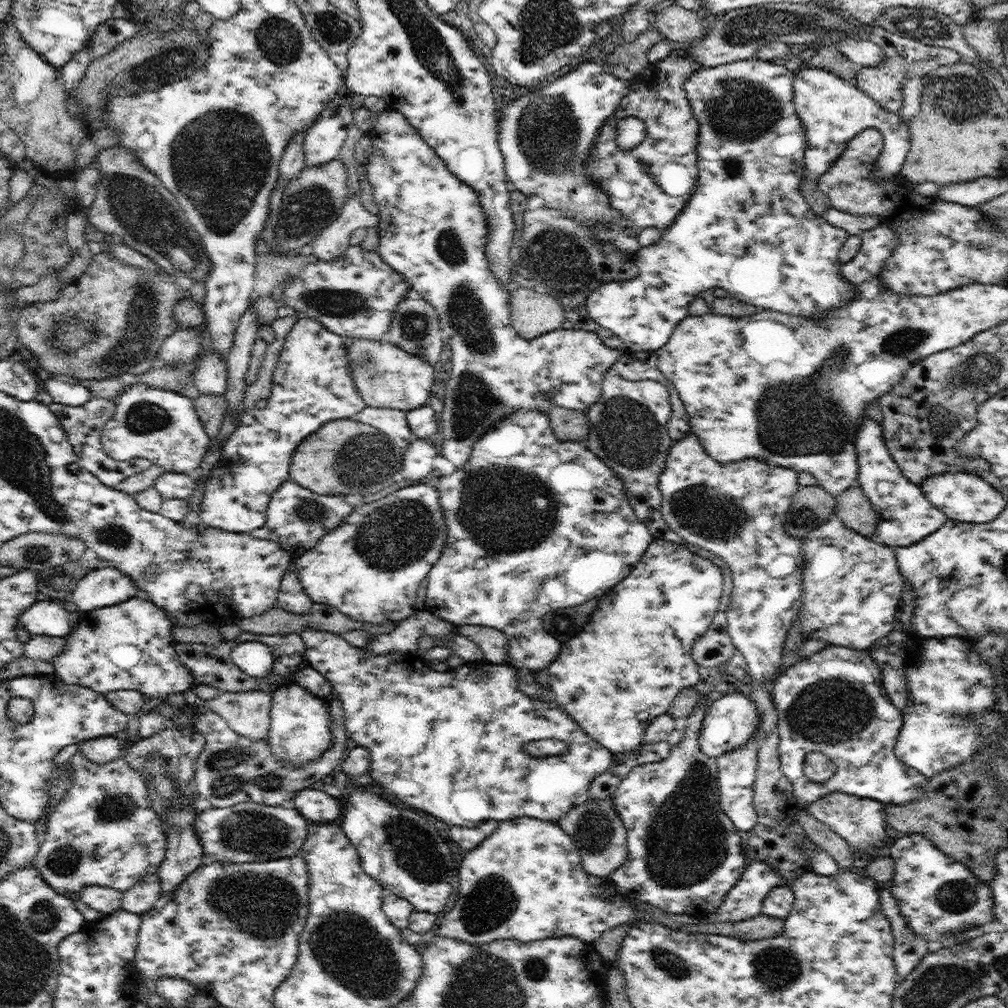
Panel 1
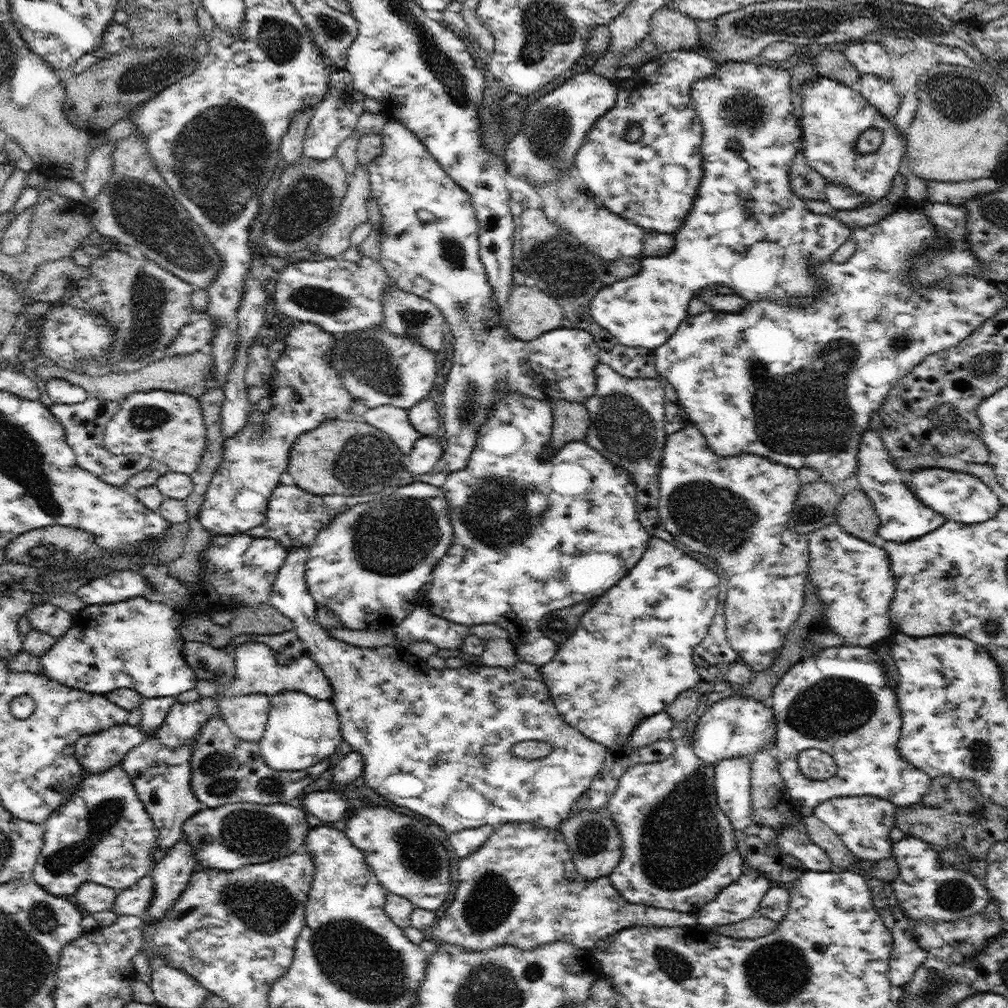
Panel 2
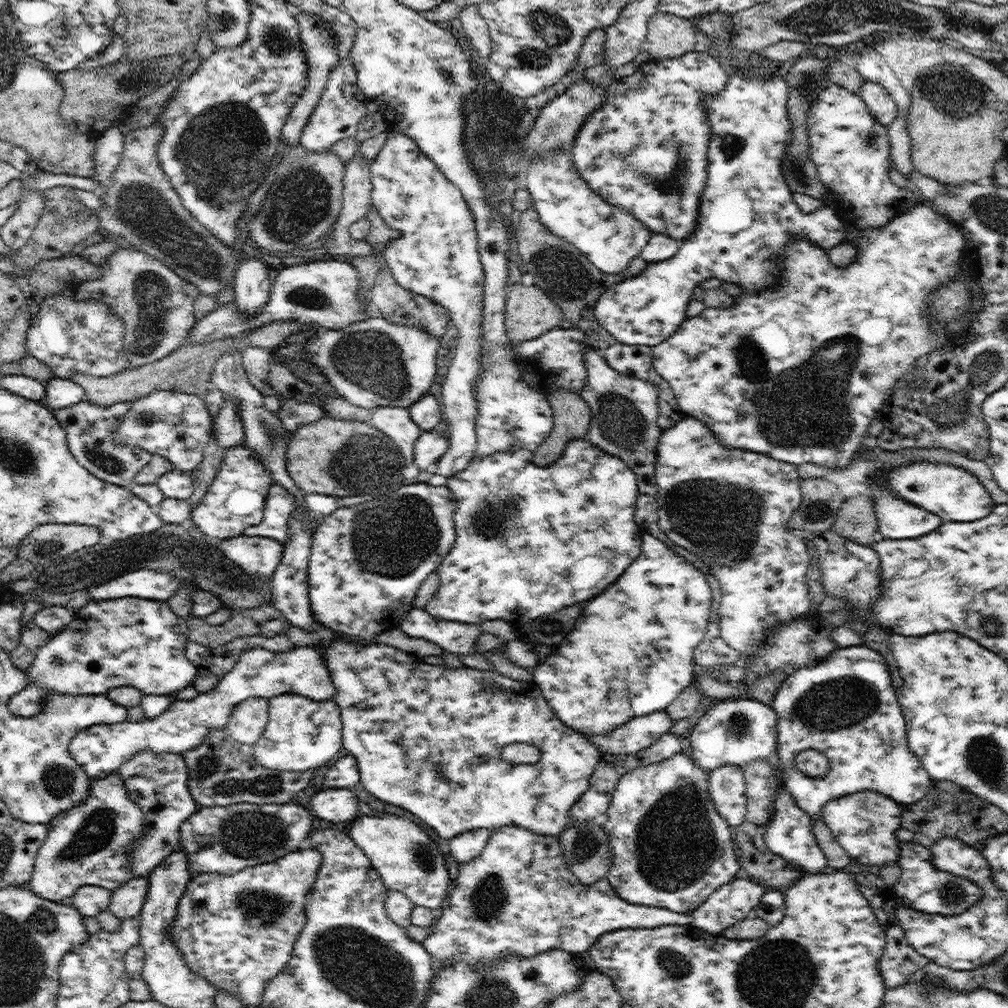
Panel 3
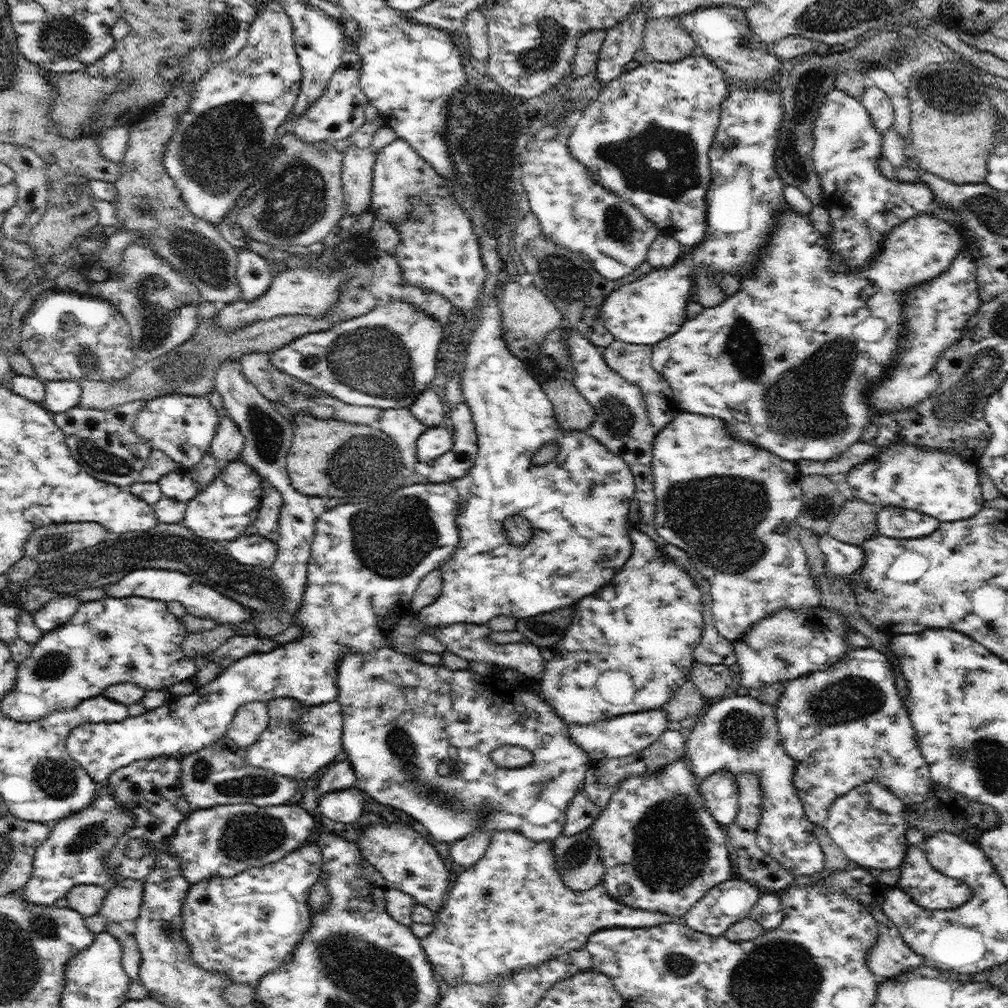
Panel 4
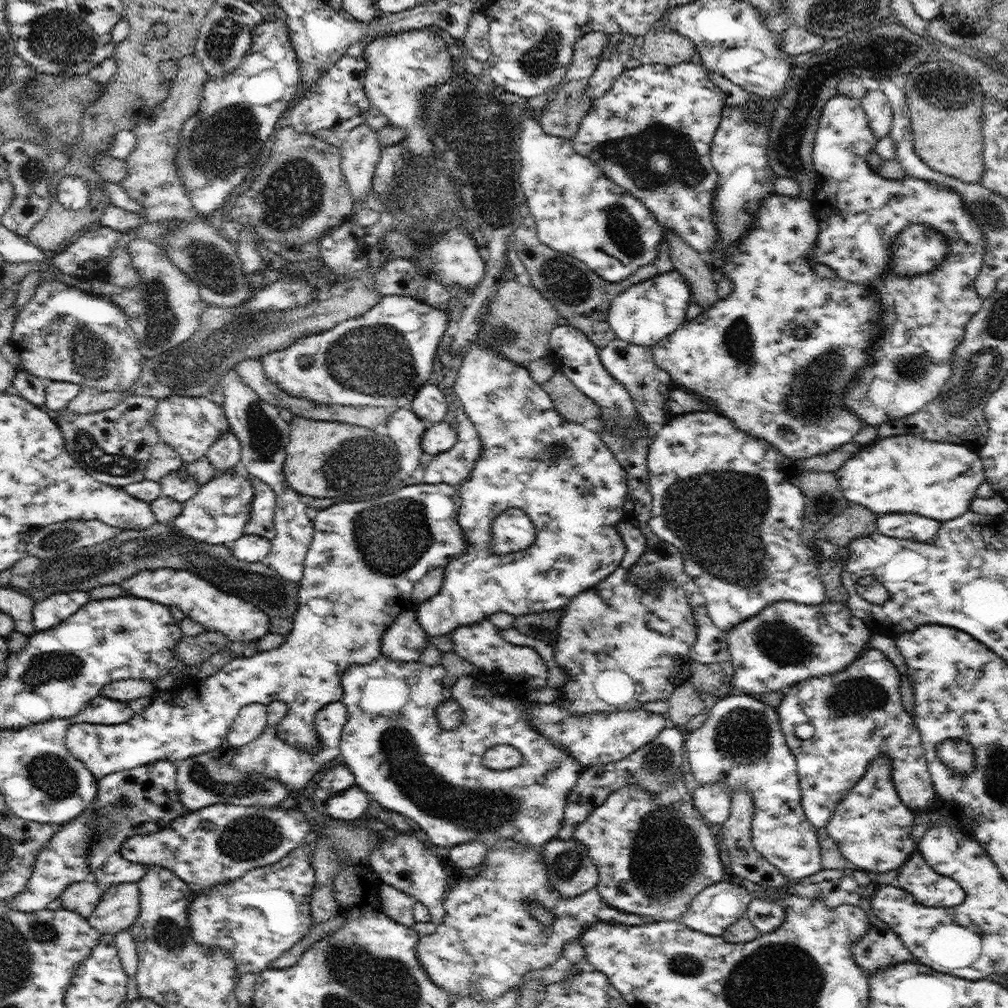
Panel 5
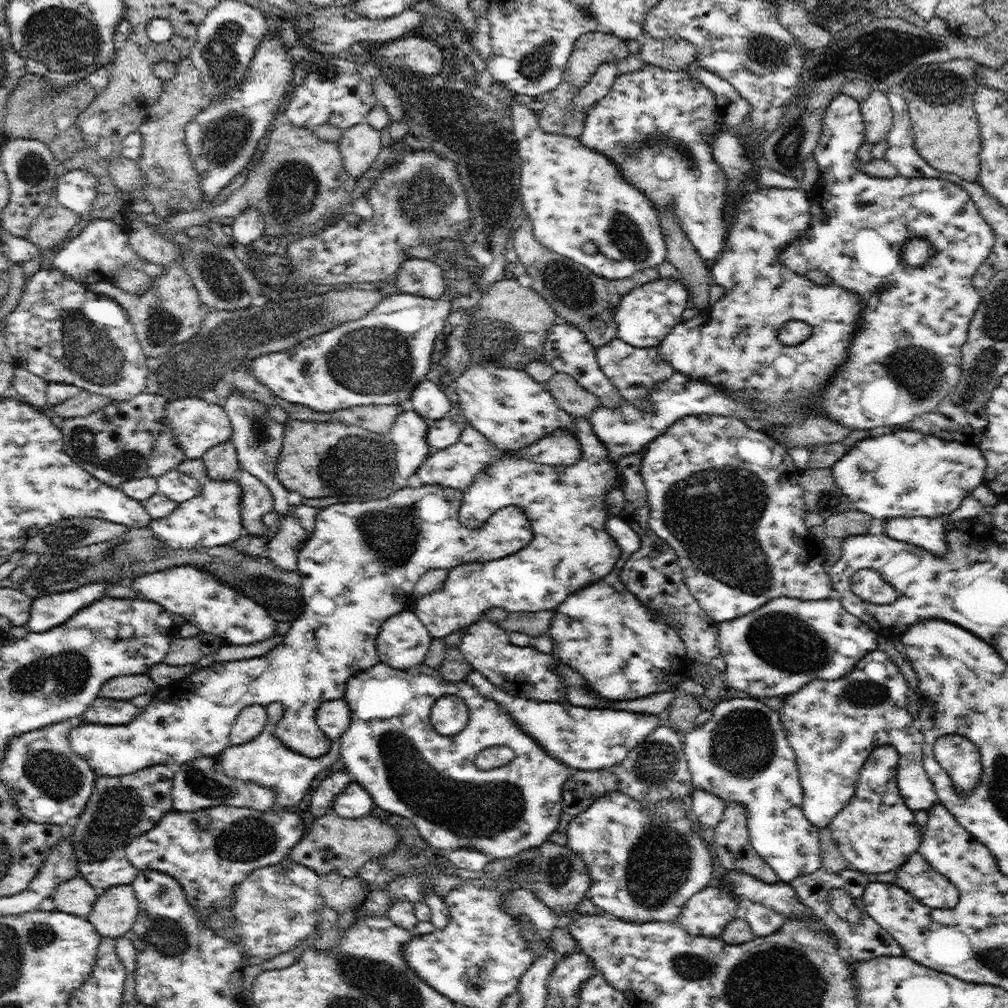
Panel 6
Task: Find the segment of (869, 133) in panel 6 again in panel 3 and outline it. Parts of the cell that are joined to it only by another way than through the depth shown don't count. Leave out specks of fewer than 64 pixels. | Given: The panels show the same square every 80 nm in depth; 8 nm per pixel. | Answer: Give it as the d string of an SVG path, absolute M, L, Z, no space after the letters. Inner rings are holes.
M865 80L864 86L860 89L859 96L868 106L870 113L886 128L900 112L901 106L896 104L895 100L880 84Z

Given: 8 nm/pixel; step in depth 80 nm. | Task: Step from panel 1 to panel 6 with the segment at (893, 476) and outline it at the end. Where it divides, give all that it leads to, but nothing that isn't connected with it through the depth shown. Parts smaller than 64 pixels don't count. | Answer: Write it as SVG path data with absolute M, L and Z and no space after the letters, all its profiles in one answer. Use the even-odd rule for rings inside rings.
M896 517L884 520L883 527L885 533L890 538L902 541L903 543L914 544L914 547L932 552L932 556L942 558L942 556L946 556L946 552L948 552L945 524L946 522L943 522L943 519L940 517Z

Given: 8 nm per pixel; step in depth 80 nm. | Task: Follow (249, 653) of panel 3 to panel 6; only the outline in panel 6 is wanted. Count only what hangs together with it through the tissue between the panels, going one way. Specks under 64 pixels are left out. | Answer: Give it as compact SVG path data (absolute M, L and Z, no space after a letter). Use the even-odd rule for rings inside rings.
M423 484L421 487L416 488L405 487L403 489L396 489L391 495L381 499L378 498L376 500L355 503L339 502L319 509L315 518L314 530L304 547L298 551L298 569L296 569L296 571L301 575L301 595L303 596L304 603L303 614L298 619L295 619L294 623L290 626L290 630L288 630L286 634L283 634L283 639L280 644L277 644L270 652L263 654L261 657L214 662L213 664L202 667L196 665L189 676L182 678L178 682L173 681L167 687L159 689L158 693L153 694L153 700L150 701L143 710L140 709L138 714L128 724L107 725L82 723L80 726L71 728L69 732L69 743L72 750L85 759L98 777L100 775L122 776L123 774L130 774L131 772L146 768L146 766L154 766L157 764L167 764L168 766L178 768L181 764L189 763L190 760L200 758L201 756L222 754L223 750L229 745L231 728L234 726L235 720L244 707L249 707L253 704L266 706L278 702L282 703L285 708L284 714L275 728L275 734L279 739L288 748L294 749L304 756L316 758L326 754L329 749L330 739L317 725L315 714L318 707L328 700L343 698L350 676L354 676L357 672L365 671L367 668L374 667L375 664L380 663L376 639L382 627L382 623L390 618L390 616L394 616L394 614L399 614L404 610L413 608L414 598L412 592L414 592L414 588L422 575L436 568L442 568L448 571L452 568L458 568L458 566L462 566L462 564L472 564L474 562L491 562L495 564L500 558L511 556L514 553L522 553L526 545L530 544L530 541L534 538L535 534L533 533L530 521L519 507L514 505L508 505L497 510L486 520L485 528L468 528L459 520L459 510L462 499L463 491L461 490Z

